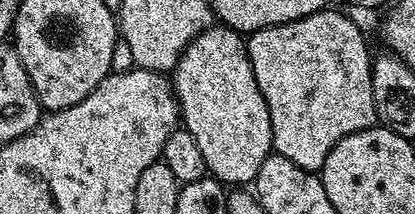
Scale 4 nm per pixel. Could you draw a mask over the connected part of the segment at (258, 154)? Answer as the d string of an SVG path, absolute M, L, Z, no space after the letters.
M206 28L201 34L197 34L197 38L193 38L193 42L189 42L189 46L181 54L173 73L173 87L182 127L187 128L197 141L197 147L205 157L208 173L225 186L250 185L257 170L261 170L261 162L272 155L273 149L269 106L265 106L265 98L261 94L261 86L257 86L257 78L253 78L246 39L234 28Z

